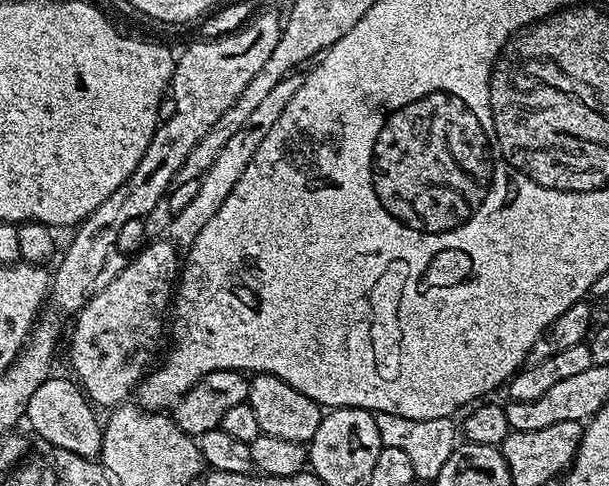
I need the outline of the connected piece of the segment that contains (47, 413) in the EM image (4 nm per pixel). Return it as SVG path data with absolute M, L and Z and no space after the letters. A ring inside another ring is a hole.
M53 375L45 379L43 385L39 385L31 395L25 419L48 446L67 449L91 459L100 454L102 447L102 426L94 412L96 410L88 396L74 380Z

